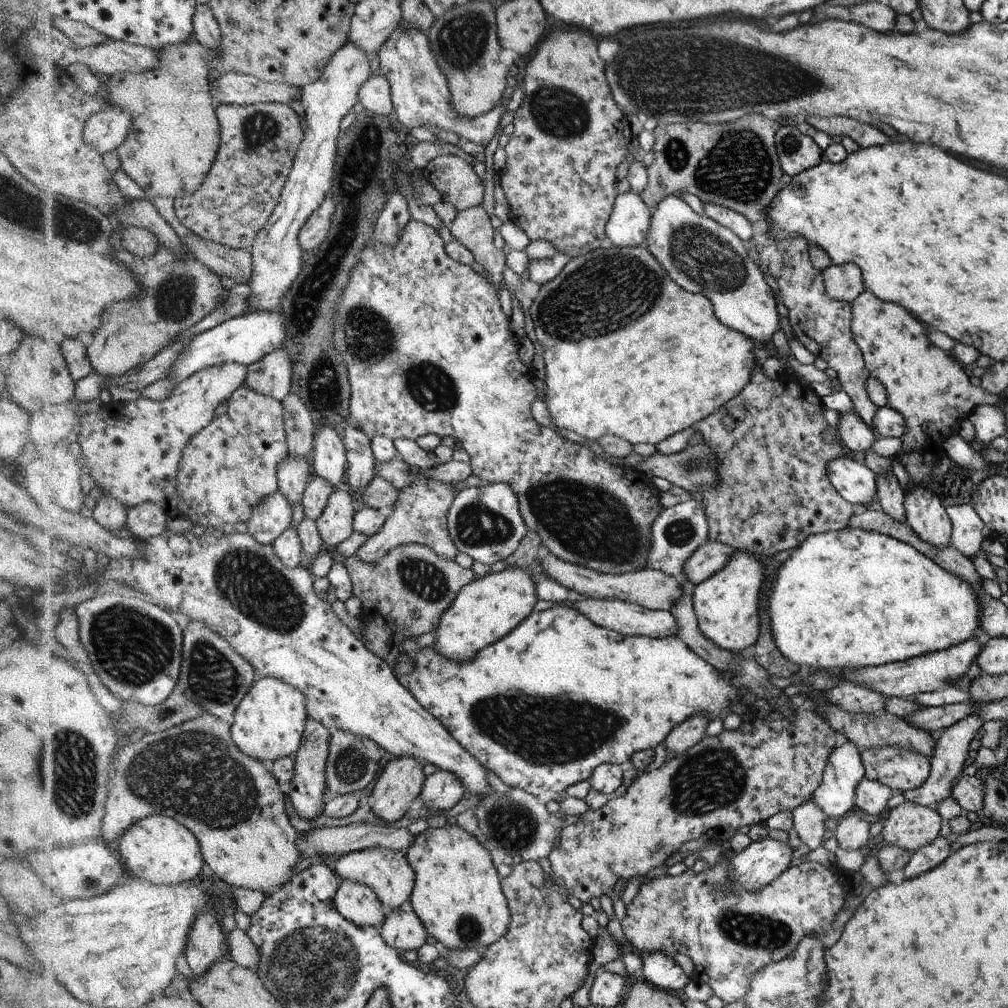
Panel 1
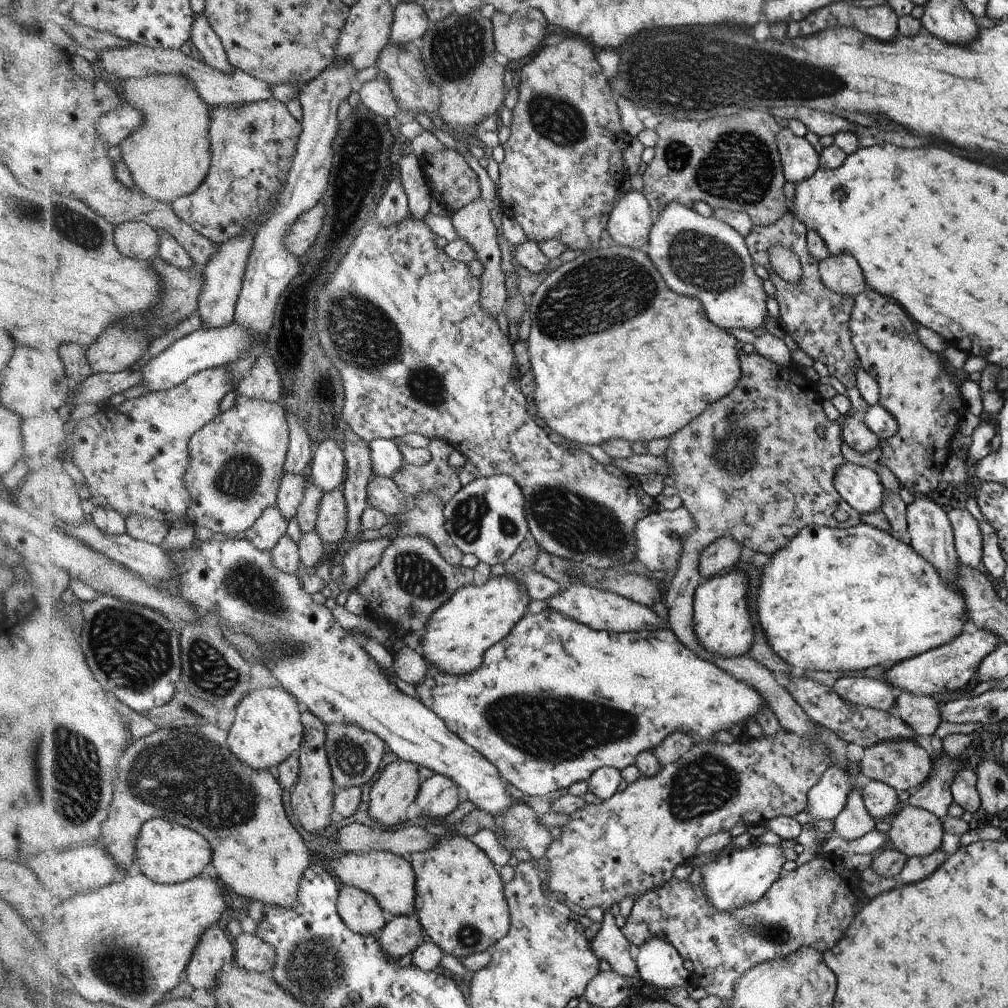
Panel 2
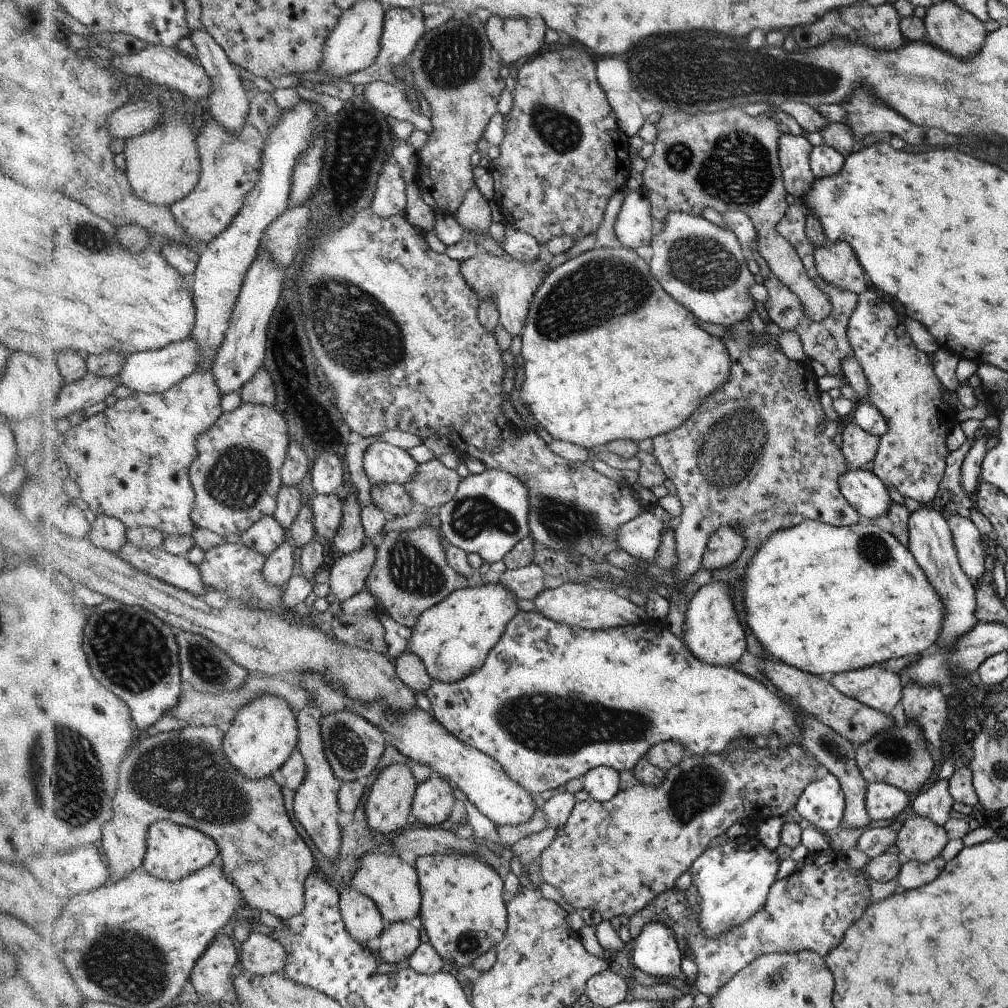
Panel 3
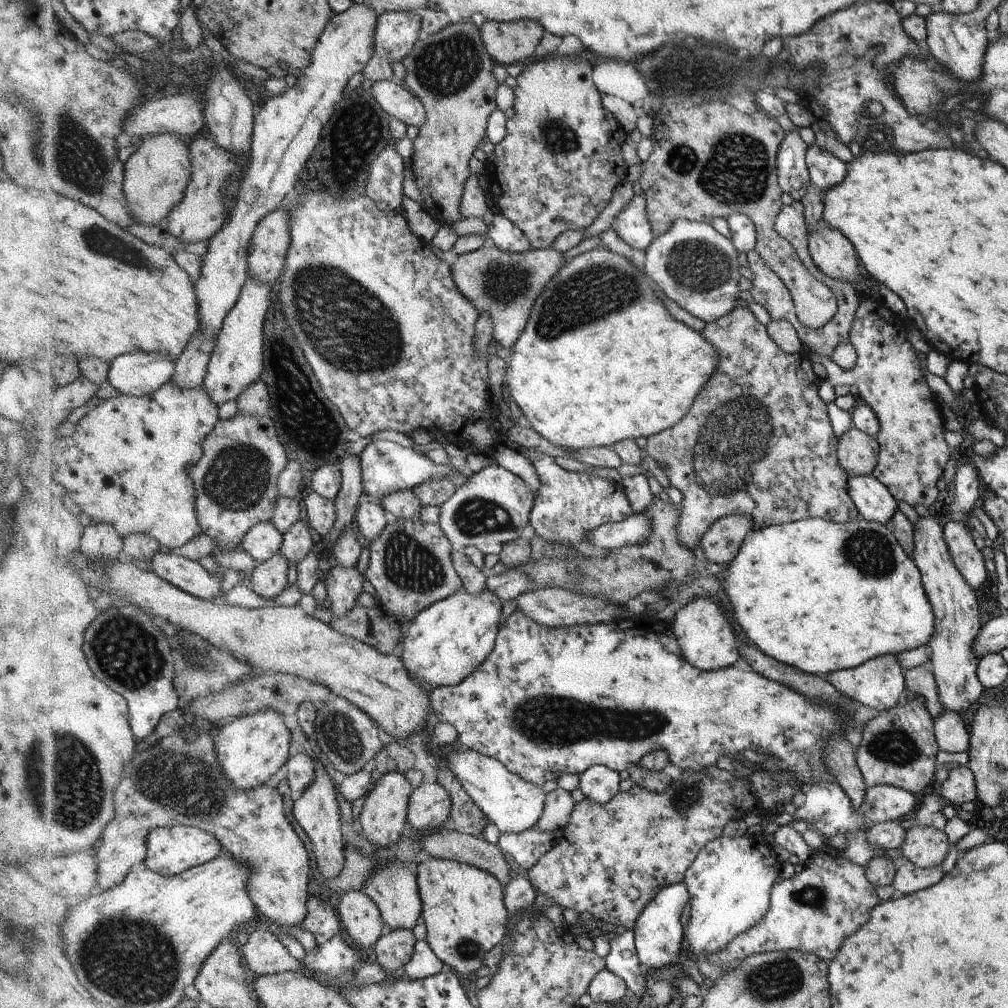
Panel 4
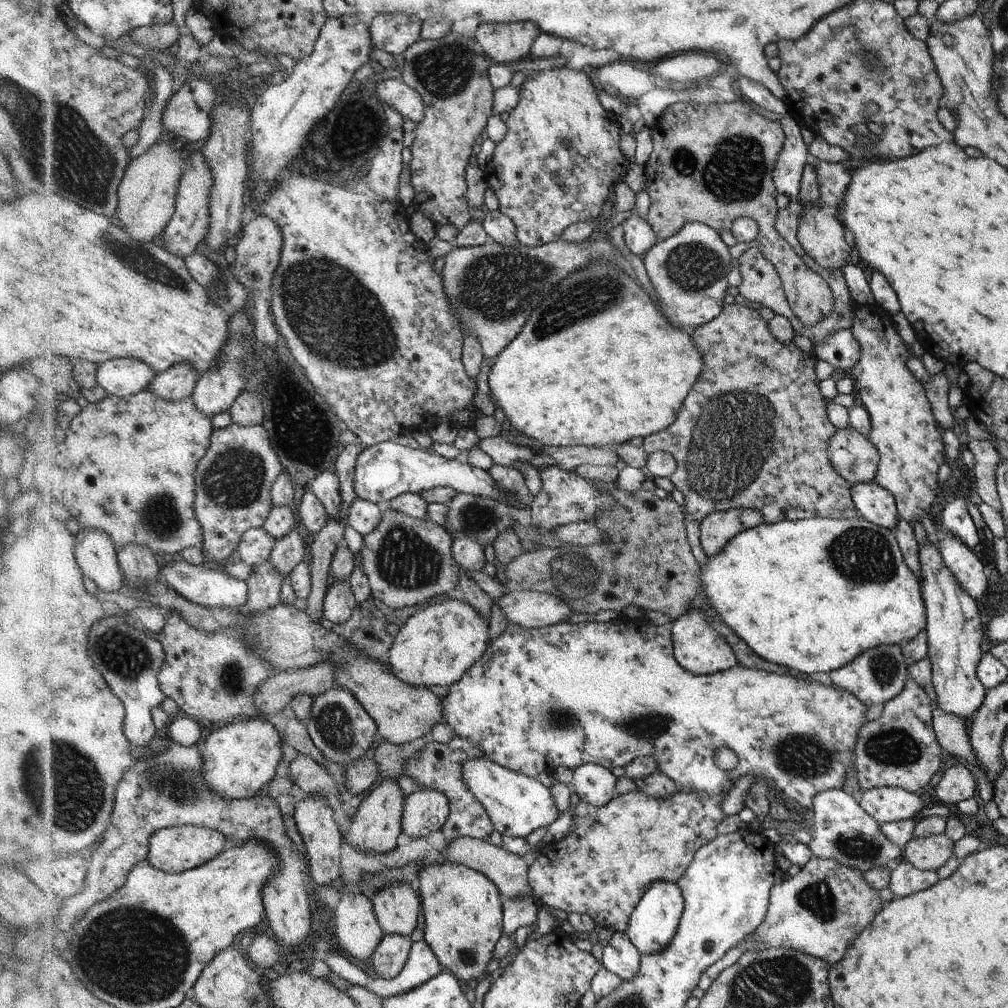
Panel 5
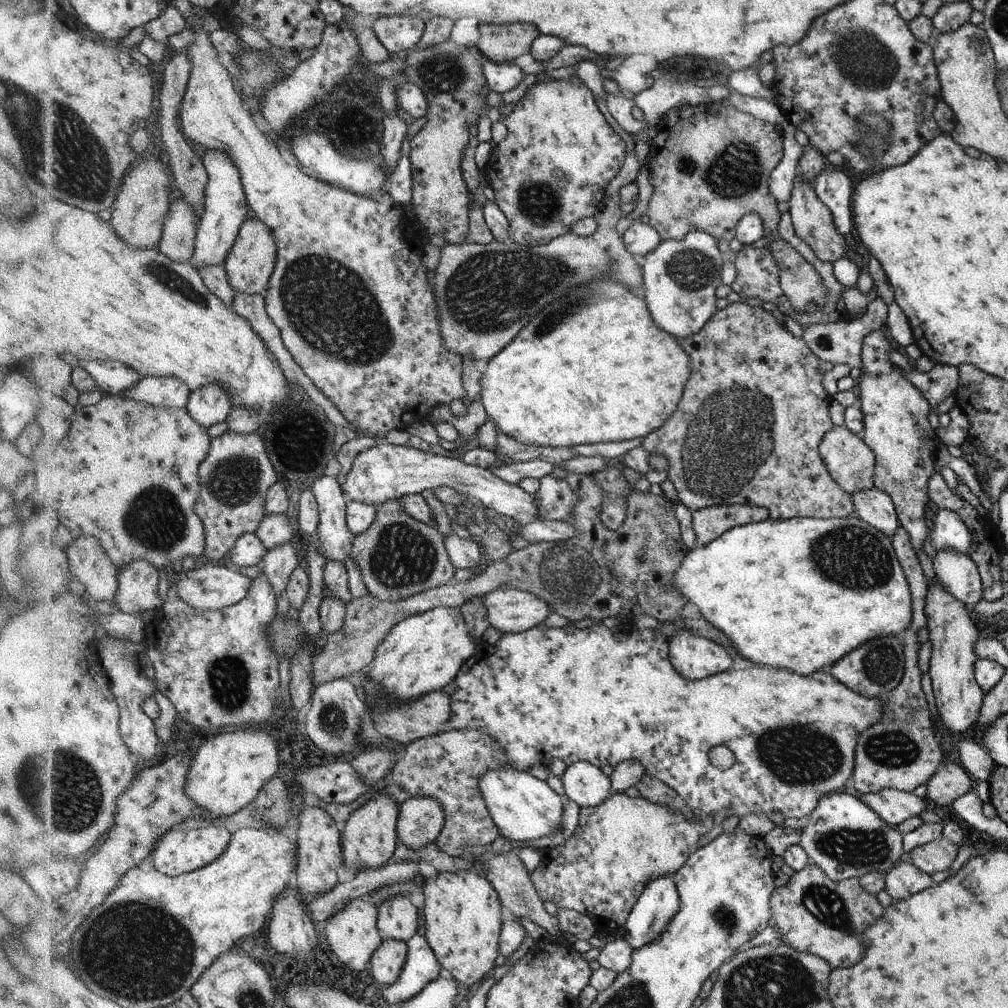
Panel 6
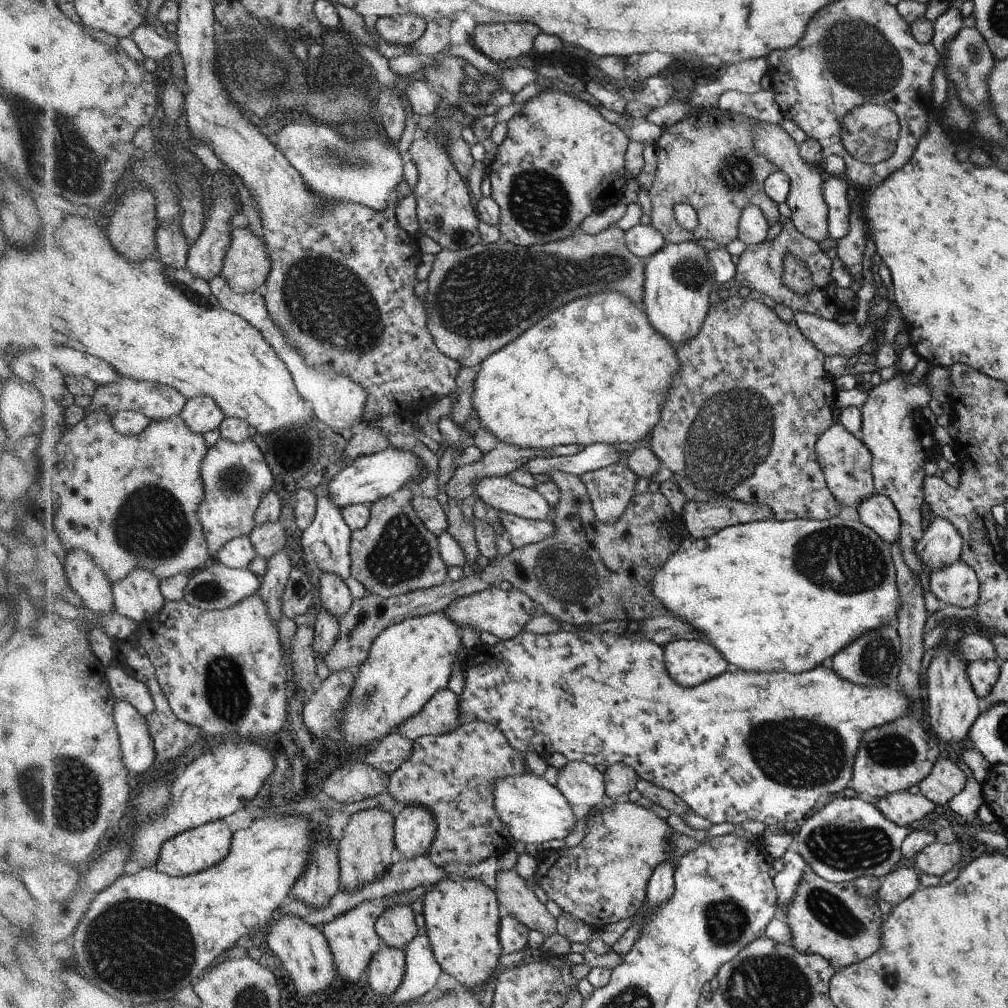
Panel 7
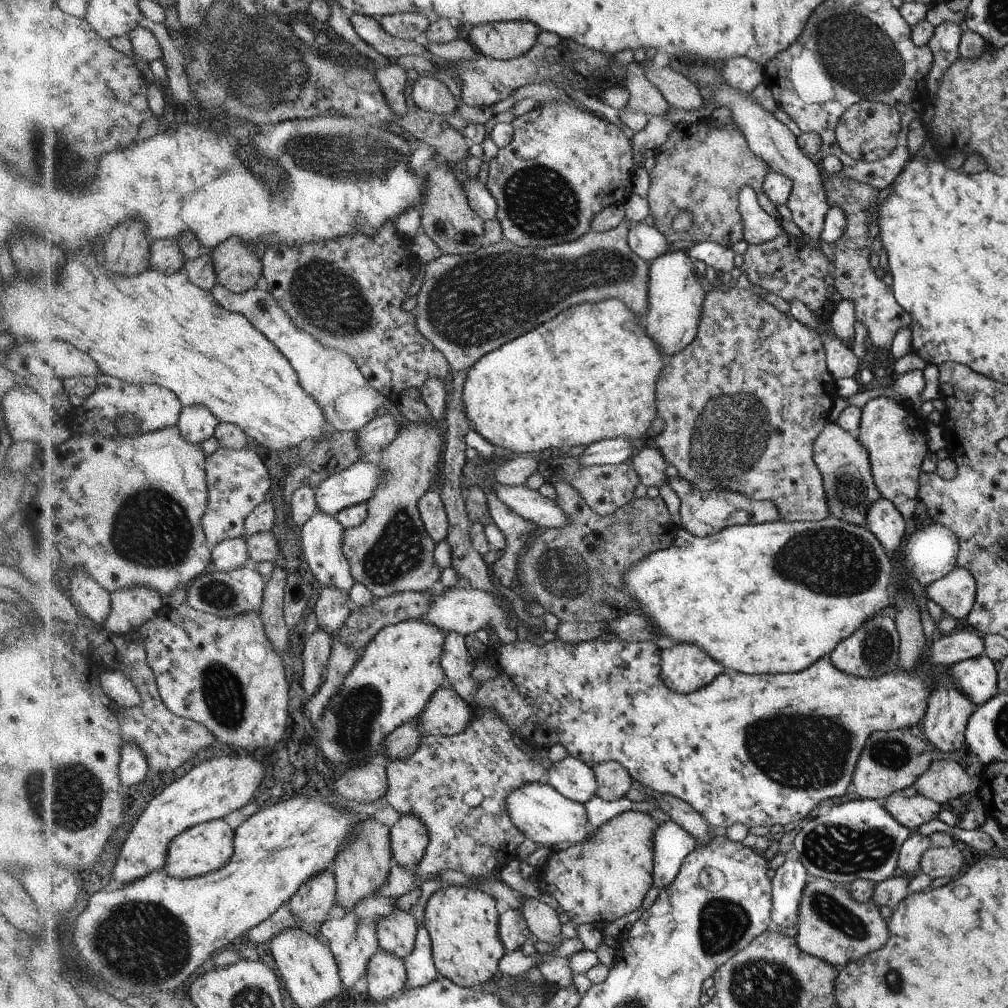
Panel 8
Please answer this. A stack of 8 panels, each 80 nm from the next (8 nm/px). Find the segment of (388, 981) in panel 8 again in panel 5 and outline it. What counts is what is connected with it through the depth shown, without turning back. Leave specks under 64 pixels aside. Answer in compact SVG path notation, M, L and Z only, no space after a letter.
M385 934L370 960L377 978L399 977L404 966L407 965L413 944L409 936Z

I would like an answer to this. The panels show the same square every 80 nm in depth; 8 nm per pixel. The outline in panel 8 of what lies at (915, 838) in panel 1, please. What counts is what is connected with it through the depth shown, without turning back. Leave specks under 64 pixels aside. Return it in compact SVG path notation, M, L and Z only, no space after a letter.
M954 845L948 848L934 848L924 852L920 858L920 869L932 879L956 876L964 864L962 852Z

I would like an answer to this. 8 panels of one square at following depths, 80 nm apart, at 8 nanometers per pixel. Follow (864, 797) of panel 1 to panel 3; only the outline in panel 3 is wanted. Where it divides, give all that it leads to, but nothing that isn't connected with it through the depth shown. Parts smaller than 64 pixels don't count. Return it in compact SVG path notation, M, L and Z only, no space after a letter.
M884 782L867 784L865 808L870 820L890 820L901 818L905 808L911 804L911 796Z

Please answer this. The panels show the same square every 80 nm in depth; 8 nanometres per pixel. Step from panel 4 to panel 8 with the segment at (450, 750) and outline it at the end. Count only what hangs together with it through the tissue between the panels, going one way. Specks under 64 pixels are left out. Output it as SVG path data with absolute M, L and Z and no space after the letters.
M530 782L518 790L512 790L512 794L508 794L506 806L516 828L524 832L526 839L529 838L532 842L551 848L564 842L584 844L590 840L590 836L594 836L595 830L588 822L584 804L573 802L547 782Z

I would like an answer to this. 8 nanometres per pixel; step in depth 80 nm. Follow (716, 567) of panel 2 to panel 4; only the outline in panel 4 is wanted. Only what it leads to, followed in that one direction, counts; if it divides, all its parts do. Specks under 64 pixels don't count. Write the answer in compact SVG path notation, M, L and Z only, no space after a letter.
M731 515L719 519L701 538L705 558L708 562L720 565L734 561L752 530L751 517L746 515Z

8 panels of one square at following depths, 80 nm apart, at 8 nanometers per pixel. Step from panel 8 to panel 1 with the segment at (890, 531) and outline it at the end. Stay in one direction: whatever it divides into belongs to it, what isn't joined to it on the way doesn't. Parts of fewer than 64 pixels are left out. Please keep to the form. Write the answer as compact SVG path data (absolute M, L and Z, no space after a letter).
M849 455L835 458L829 465L832 486L858 510L876 506L876 475L864 462L860 464Z

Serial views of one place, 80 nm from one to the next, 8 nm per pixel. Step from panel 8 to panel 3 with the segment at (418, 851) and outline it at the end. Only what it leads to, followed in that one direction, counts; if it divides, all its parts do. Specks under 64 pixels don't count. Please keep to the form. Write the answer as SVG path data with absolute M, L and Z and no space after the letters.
M428 778L416 790L413 818L426 827L436 827L449 818L455 800L454 790L446 780Z

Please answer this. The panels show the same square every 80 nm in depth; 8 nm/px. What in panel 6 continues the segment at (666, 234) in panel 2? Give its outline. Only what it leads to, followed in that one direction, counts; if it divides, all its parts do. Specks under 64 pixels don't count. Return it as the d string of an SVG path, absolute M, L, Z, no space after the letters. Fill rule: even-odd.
M690 230L682 240L665 240L641 259L643 284L648 310L660 330L676 340L686 339L699 332L716 312L716 288L722 286L720 264L722 252L716 239L704 230ZM674 280L700 280L700 290L684 290Z

